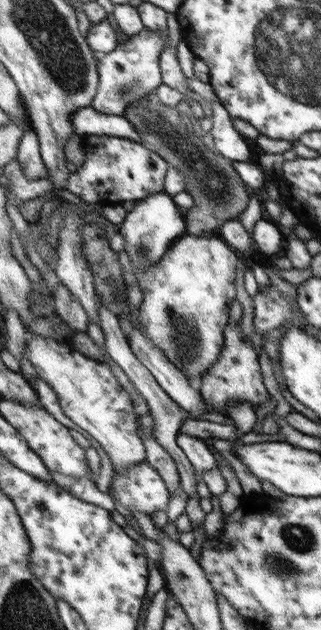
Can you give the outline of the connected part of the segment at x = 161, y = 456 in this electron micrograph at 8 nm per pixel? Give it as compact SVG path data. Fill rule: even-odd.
M139 428L138 434L142 437L146 447L145 461L155 468L162 481L166 484L166 489L168 489L169 493L176 493L180 489L180 476L173 458L152 436L144 434L141 428Z

